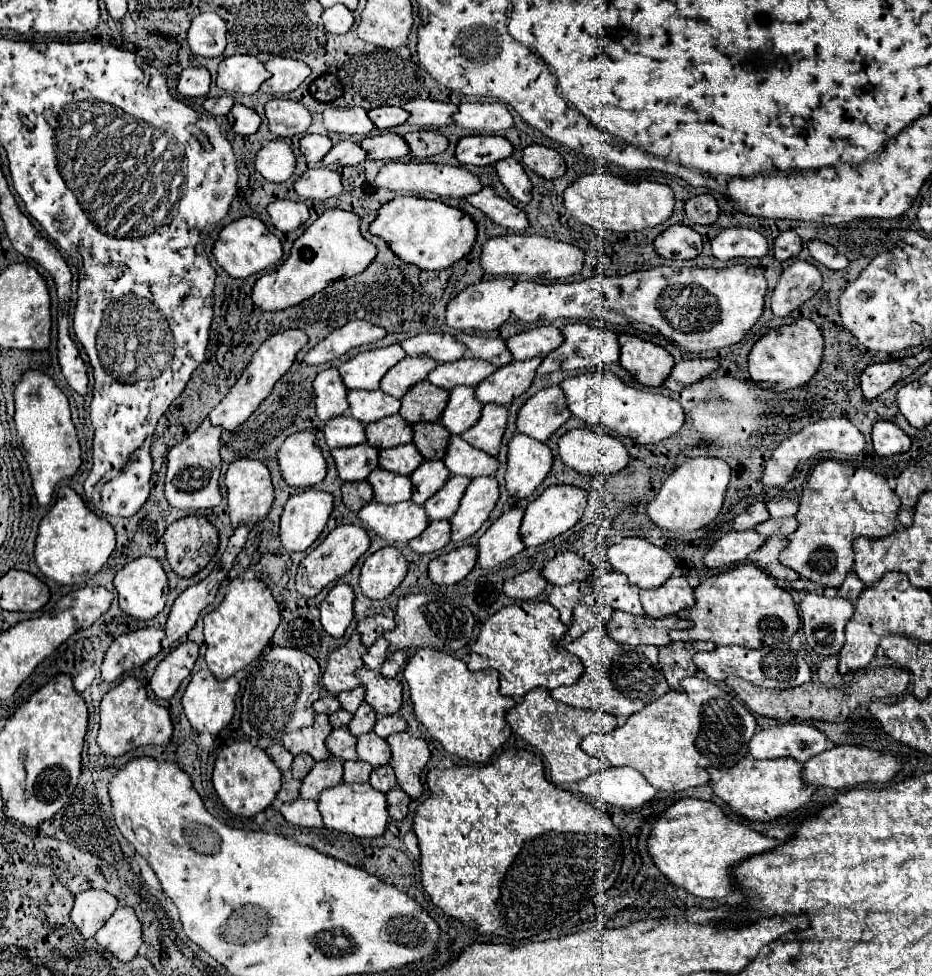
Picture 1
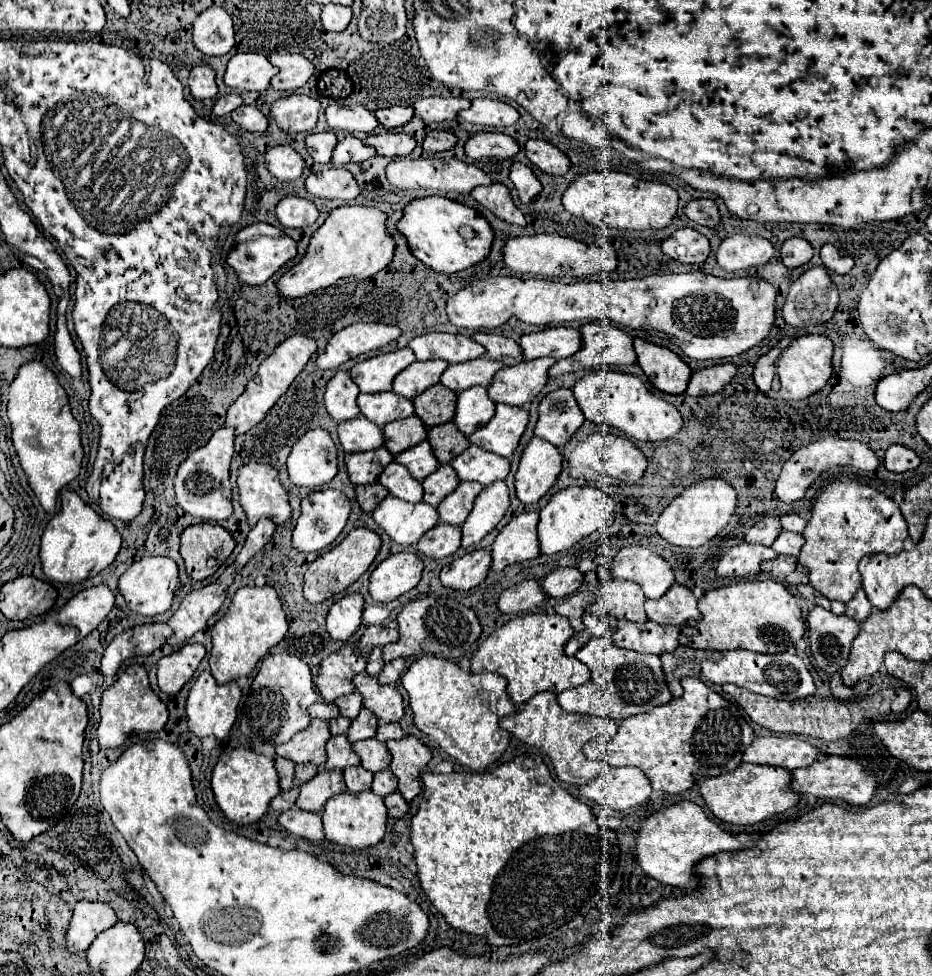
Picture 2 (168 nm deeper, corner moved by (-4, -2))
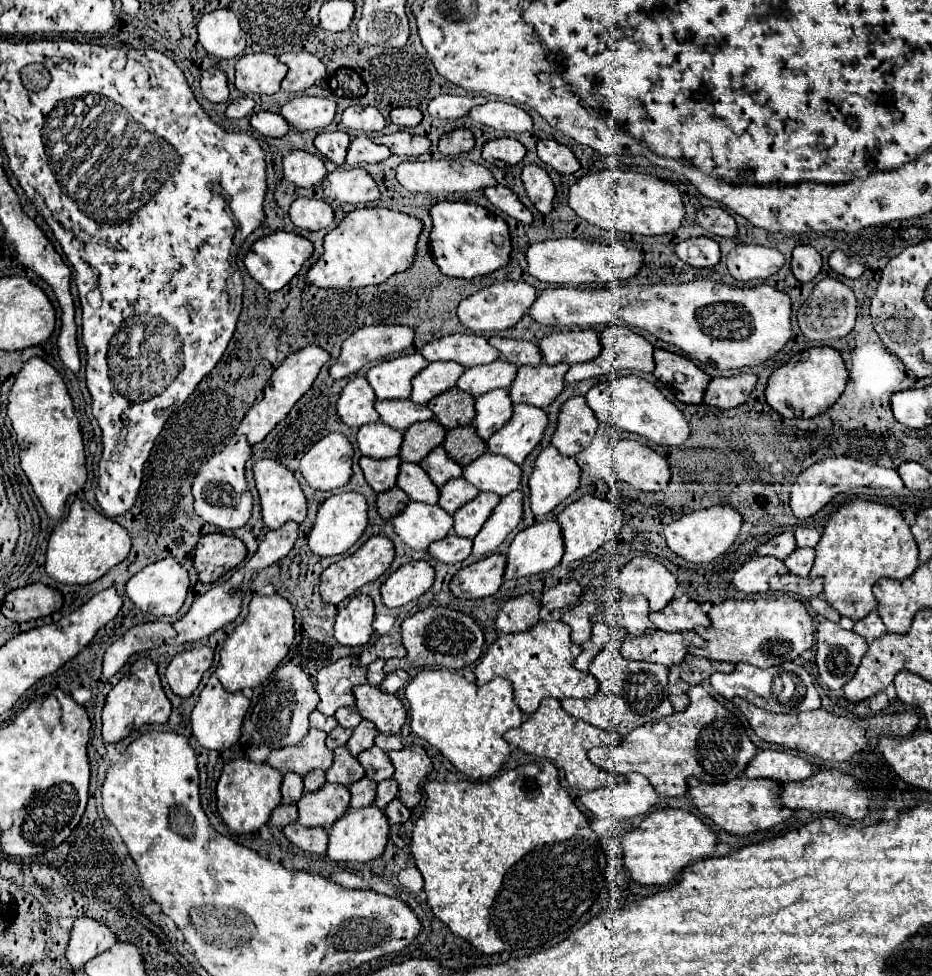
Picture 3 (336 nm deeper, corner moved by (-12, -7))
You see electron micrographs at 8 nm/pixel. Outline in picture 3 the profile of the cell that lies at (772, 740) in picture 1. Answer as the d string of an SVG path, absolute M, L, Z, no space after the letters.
M760 750L746 766L748 778L772 778L778 782L796 782L808 778L816 766L794 750Z

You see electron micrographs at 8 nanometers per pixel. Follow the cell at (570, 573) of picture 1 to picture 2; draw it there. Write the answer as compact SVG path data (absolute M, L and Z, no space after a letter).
M568 567L568 569L552 571L542 579L540 585L548 597L564 599L564 597L570 597L574 591L578 591L582 581L584 581L584 575L576 567Z

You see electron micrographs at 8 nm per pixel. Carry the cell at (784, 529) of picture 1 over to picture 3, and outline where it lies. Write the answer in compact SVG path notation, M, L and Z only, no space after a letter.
M796 548L786 560L784 560L786 568L792 572L792 574L798 574L798 576L808 576L810 574L810 568L814 564L814 548Z

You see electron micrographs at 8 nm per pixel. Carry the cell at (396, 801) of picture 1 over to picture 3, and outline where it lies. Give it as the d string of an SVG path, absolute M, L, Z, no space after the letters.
M396 798L392 800L388 806L386 806L386 816L388 816L388 822L390 824L398 824L398 822L406 822L410 818L410 810Z

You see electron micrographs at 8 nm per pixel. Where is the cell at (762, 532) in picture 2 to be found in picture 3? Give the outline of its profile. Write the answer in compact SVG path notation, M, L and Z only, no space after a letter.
M782 532L782 534L770 538L768 542L760 544L760 546L756 548L756 554L758 554L758 556L774 556L774 558L778 558L778 560L784 560L794 548L796 548L794 534L792 534L792 532Z

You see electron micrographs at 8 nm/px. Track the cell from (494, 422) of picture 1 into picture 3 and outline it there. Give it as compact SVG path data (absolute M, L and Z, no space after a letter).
M514 404L512 418L496 434L492 434L492 438L486 440L488 452L506 456L516 464L522 464L524 458L542 440L546 424L548 418L544 410L528 404Z

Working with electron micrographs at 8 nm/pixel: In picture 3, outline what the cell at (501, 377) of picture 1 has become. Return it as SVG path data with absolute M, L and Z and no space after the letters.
M540 364L540 366L522 366L510 386L512 402L524 402L538 408L546 408L564 388L564 374L568 364Z

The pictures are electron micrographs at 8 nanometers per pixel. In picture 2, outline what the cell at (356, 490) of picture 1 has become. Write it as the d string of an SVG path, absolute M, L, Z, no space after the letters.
M380 483L358 485L358 487L356 487L356 499L358 499L360 507L362 507L366 513L372 513L386 495L388 495L388 489L384 489L384 485L380 485Z

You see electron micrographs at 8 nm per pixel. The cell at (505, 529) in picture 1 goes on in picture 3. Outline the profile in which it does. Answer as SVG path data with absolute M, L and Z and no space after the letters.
M556 520L536 522L520 530L508 546L504 578L520 578L554 568L564 554L564 542Z

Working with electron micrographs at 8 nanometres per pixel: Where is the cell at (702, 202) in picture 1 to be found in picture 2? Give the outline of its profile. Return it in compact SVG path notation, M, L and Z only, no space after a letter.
M694 199L684 207L684 213L698 225L716 227L720 223L720 213L712 199Z

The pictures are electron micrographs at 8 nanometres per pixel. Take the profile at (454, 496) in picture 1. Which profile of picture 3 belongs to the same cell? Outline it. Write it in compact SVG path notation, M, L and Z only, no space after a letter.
M480 492L476 500L470 500L468 504L460 506L454 512L454 532L464 538L474 538L480 532L482 524L488 520L498 500L500 496L492 492Z

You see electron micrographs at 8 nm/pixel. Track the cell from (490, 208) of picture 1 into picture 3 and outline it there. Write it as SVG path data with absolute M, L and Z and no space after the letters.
M494 186L494 188L486 188L484 190L486 198L502 212L506 212L508 216L512 216L514 220L522 222L522 224L532 224L532 214L528 208L524 208L524 204L518 200L518 196L506 188L506 186Z

